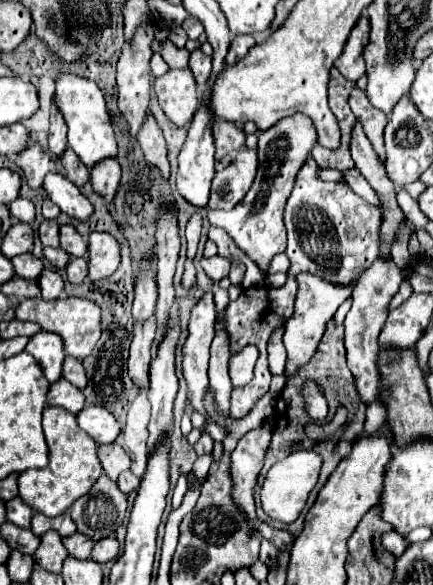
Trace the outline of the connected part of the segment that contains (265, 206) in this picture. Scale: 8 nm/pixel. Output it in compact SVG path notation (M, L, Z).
M293 114L289 118L283 118L269 130L259 132L259 170L247 196L233 210L207 210L211 226L223 228L241 248L241 252L245 252L245 256L249 256L259 266L263 274L267 274L273 256L285 252L287 232L283 226L283 208L293 190L295 176L303 166L307 154L311 154L315 142L315 126L305 114Z

